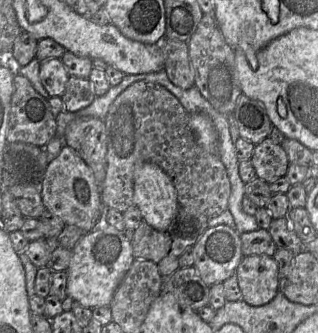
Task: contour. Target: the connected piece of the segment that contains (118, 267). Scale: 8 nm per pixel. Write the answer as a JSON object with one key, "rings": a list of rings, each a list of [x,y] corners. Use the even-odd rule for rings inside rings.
{"rings":[[[101,217],[94,230],[82,236],[72,249],[72,257],[66,270],[67,295],[91,310],[110,306],[116,289],[134,259],[129,231],[118,231]]]}

